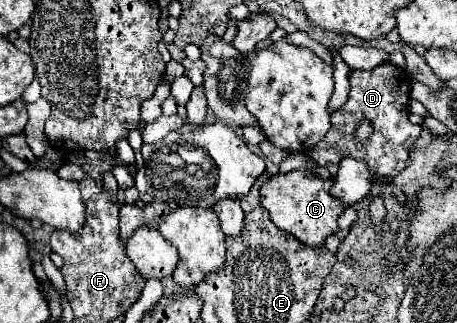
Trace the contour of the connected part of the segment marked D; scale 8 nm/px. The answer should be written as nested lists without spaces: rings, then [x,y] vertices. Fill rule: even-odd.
[[[381,63],[371,71],[351,71],[349,79],[351,93],[347,103],[343,105],[343,111],[331,115],[331,129],[319,141],[319,145],[309,151],[309,157],[321,167],[329,167],[329,163],[339,165],[343,157],[357,157],[369,163],[371,171],[375,171],[377,175],[395,177],[399,171],[405,169],[409,151],[421,133],[421,127],[413,125],[407,119],[411,75],[401,67]],[[361,121],[369,121],[373,127],[373,133],[367,141],[359,141],[355,137],[355,131],[361,125]]]

